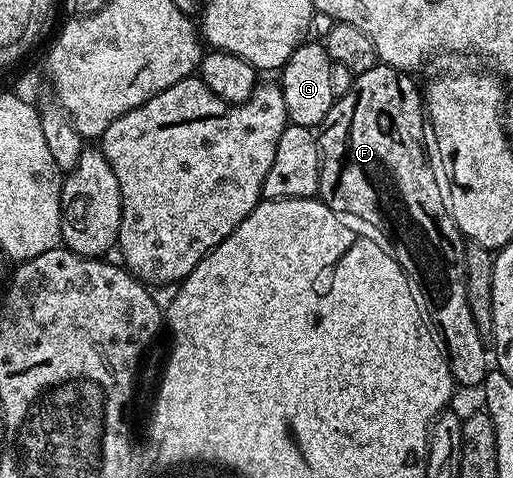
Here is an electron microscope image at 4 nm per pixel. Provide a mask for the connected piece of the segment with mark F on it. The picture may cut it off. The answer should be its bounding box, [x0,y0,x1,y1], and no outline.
[317,63,488,386]

